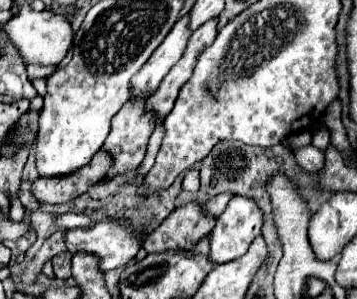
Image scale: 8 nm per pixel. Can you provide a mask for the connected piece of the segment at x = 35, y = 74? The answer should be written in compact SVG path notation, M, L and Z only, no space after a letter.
M28 66L26 70L28 70L28 78L32 80L32 78L46 78L46 76L50 76L56 70L56 66Z

